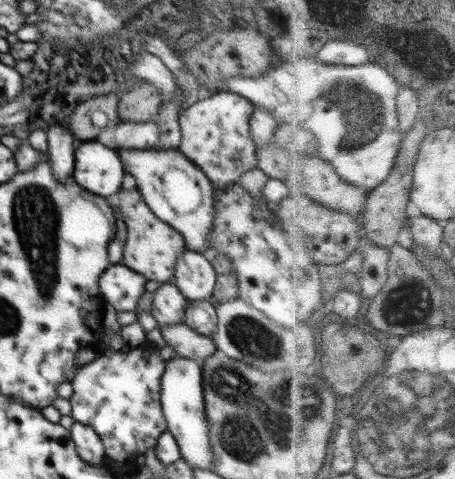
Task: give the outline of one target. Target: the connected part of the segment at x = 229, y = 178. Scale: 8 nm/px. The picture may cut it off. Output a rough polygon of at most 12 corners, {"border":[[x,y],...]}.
{"border":[[218,90],[180,114],[177,149],[214,188],[269,164],[255,106]]}

